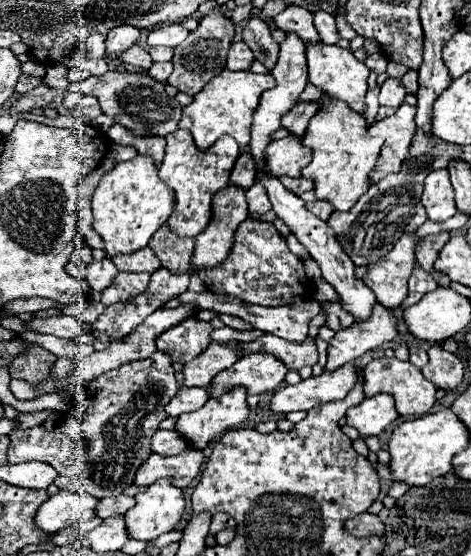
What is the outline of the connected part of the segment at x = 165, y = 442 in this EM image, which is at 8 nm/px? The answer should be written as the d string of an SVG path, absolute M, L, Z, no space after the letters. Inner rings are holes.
M157 429L153 439L151 439L151 451L157 453L157 455L169 457L169 455L179 455L179 453L183 453L187 449L189 447L187 447L185 439L181 439L177 433L173 433L173 429L171 431Z

